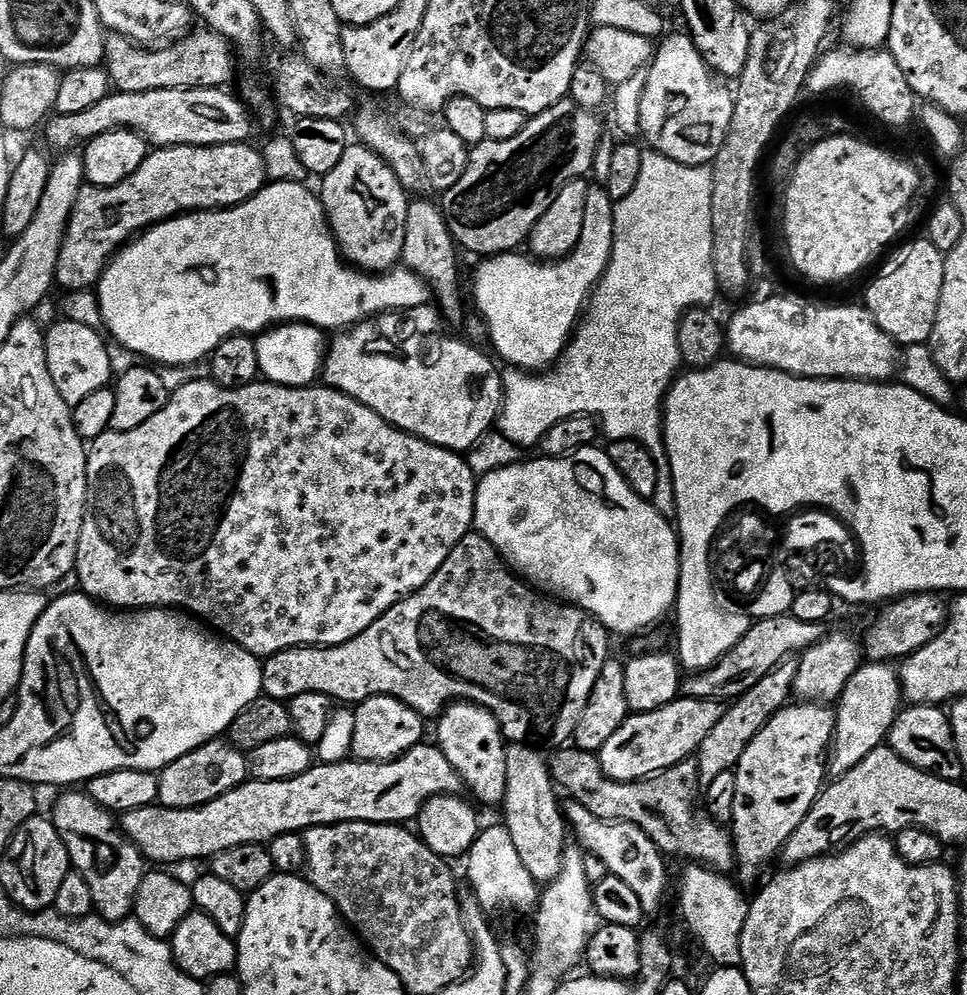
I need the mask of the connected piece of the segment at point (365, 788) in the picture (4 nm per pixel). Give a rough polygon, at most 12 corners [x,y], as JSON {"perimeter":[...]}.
{"perimeter":[[432,742],[122,820],[153,865],[317,824],[407,825],[461,791]]}

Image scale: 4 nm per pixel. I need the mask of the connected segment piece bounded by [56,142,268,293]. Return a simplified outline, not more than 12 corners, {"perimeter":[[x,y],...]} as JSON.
{"perimeter":[[245,142],[156,148],[113,188],[81,188],[56,284],[95,289],[155,224],[257,199]]}

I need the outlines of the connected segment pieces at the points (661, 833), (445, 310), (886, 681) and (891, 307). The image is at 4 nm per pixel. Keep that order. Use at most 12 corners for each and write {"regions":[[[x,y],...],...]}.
{"regions":[[[564,746],[553,781],[594,817],[640,827],[665,857],[723,874],[729,829],[698,811],[695,759],[623,784]],[[409,203],[402,264],[463,325],[458,245],[443,207]],[[861,664],[834,711],[830,772],[854,770],[902,711],[899,671]],[[902,245],[862,300],[897,345],[931,341],[944,257]]]}

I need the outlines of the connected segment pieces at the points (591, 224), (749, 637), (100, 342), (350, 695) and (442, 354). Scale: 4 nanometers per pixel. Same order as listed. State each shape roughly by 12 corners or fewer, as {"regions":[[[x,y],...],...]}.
{"regions":[[[589,187],[582,238],[490,256],[475,311],[505,365],[559,360],[610,262],[616,204]],[[791,614],[755,621],[713,668],[688,674],[693,700],[735,698],[826,635]],[[65,318],[44,337],[58,394],[75,406],[113,383],[99,331]],[[469,534],[350,642],[267,657],[263,695],[482,706],[575,737],[591,614]],[[431,303],[331,337],[323,383],[467,454],[501,369]]]}

